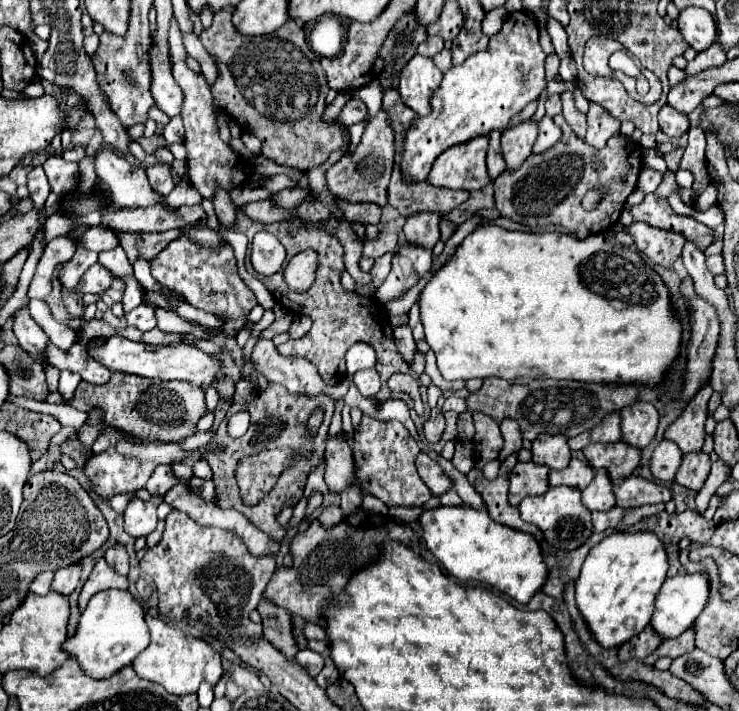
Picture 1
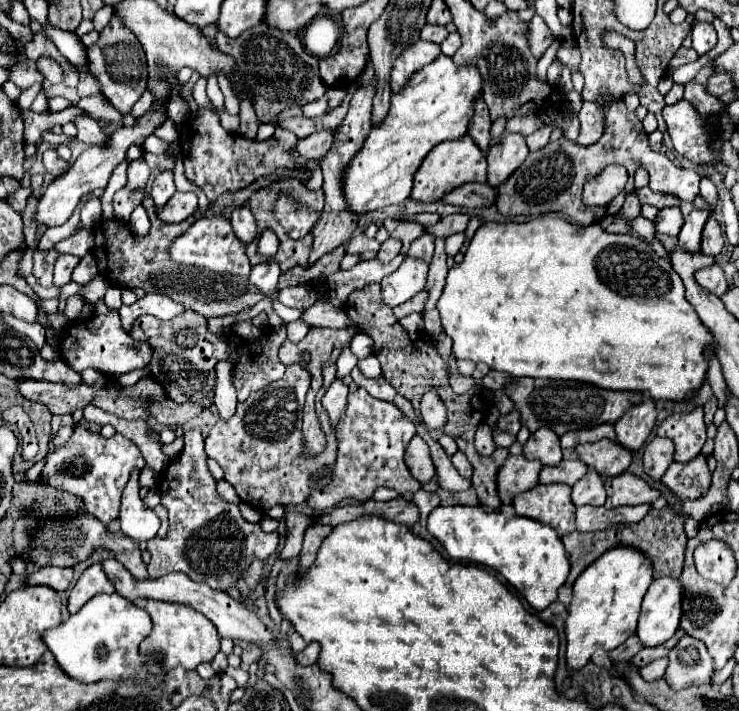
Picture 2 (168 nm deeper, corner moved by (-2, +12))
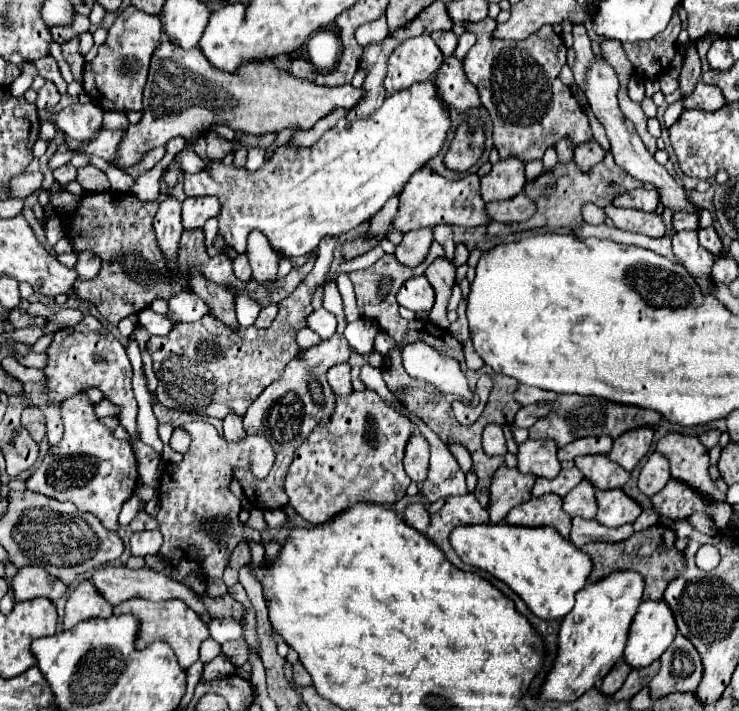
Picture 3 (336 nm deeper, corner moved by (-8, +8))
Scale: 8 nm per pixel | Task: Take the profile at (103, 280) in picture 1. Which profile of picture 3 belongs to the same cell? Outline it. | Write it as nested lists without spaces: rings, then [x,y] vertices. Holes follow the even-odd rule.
[[[79,252],[79,260],[75,264],[75,272],[81,280],[91,280],[99,274],[101,260],[93,252]]]

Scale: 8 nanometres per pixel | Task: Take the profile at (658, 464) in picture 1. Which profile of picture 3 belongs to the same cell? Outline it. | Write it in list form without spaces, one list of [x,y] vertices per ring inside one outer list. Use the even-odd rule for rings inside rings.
[[[653,452],[641,468],[639,490],[645,496],[653,496],[669,482],[669,478],[669,460],[665,460],[665,456],[659,456],[659,452]]]

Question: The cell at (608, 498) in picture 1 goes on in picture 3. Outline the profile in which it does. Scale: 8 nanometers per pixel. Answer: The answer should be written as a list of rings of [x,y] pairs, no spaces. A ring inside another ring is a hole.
[[[583,480],[563,498],[563,510],[569,516],[581,516],[581,518],[593,518],[597,514],[597,500],[595,500],[595,488],[589,484],[589,480]]]

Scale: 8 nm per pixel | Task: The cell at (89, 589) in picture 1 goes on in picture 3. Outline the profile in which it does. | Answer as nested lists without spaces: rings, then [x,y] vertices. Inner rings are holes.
[[[83,580],[67,600],[63,626],[65,630],[69,630],[81,620],[95,616],[109,618],[111,614],[113,614],[113,604],[107,604],[107,600],[97,592],[97,588],[93,588],[91,580]]]

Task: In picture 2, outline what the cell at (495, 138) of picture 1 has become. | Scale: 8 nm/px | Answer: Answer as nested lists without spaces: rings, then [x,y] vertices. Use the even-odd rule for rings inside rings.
[[[475,98],[475,108],[481,108],[481,110],[477,110],[477,114],[473,116],[473,120],[469,122],[467,134],[473,138],[473,142],[475,142],[483,152],[487,152],[489,140],[491,140],[491,134],[489,134],[491,120],[489,120],[487,104],[483,102],[483,98]]]

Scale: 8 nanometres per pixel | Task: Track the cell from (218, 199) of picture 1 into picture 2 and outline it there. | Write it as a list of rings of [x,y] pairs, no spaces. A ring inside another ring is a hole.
[[[239,208],[231,216],[231,226],[235,230],[235,236],[247,246],[257,238],[257,224],[249,208]]]

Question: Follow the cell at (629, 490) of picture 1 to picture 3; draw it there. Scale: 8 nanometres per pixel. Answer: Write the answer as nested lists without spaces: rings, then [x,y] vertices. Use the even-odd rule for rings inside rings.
[[[613,488],[609,492],[597,492],[597,502],[599,502],[599,510],[597,510],[597,520],[603,526],[623,526],[627,522],[635,522],[637,516],[641,514],[641,504],[635,502],[633,498],[629,498],[621,488]]]

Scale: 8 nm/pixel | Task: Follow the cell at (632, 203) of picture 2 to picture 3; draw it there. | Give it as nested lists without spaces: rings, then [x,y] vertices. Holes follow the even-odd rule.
[[[609,206],[609,208],[605,208],[605,214],[621,230],[645,234],[651,238],[659,238],[665,234],[665,224],[663,224],[661,216],[655,212],[641,212],[641,210],[627,210],[627,208]]]

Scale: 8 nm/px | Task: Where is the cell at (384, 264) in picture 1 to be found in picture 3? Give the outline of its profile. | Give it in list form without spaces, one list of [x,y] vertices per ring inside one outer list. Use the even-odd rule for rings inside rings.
[[[419,228],[413,232],[407,232],[395,248],[395,258],[405,266],[417,266],[429,252],[429,246],[433,242],[433,230],[431,228]]]

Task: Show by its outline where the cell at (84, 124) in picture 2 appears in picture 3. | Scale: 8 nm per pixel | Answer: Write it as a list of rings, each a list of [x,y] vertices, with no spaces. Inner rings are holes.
[[[71,104],[63,108],[61,112],[47,112],[39,110],[39,118],[45,122],[57,124],[69,138],[77,142],[89,142],[93,140],[101,120],[103,120],[103,110],[97,108],[97,104]]]

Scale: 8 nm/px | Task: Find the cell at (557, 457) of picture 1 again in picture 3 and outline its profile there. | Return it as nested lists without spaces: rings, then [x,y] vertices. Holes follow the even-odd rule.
[[[527,440],[519,444],[517,452],[519,472],[555,478],[561,472],[561,462],[557,460],[557,444],[553,440]]]

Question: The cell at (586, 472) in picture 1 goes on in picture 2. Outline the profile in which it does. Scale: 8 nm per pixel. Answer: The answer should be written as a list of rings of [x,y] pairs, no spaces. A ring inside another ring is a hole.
[[[561,460],[559,466],[551,466],[545,468],[545,480],[543,480],[543,470],[539,472],[539,484],[567,484],[573,486],[577,480],[581,480],[581,476],[587,474],[587,466],[581,460]]]

